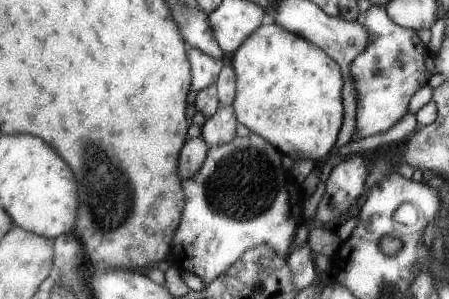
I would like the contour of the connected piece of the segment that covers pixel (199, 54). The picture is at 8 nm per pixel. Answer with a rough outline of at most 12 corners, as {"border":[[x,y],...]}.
{"border":[[189,48],[191,90],[199,93],[216,85],[222,60]]}

